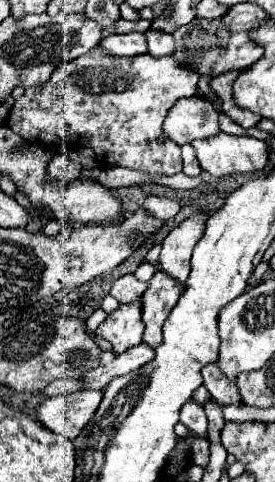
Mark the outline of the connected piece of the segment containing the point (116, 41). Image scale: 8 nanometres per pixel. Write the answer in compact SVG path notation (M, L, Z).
M126 33L126 35L108 35L100 41L100 47L110 51L114 57L132 57L146 53L144 33Z

